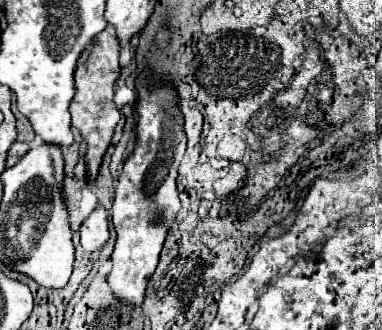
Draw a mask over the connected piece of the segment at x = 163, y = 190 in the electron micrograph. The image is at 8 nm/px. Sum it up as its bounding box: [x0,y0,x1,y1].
[108,73,186,309]

